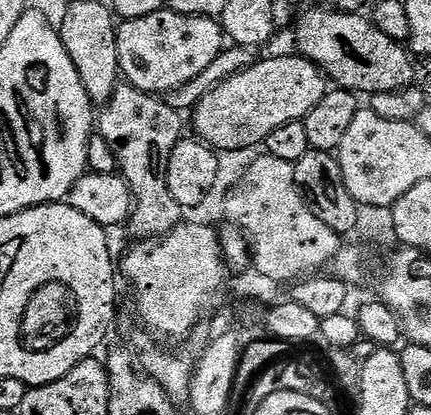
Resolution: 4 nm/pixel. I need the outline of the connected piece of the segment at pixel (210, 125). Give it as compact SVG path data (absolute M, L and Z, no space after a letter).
M293 56L294 58L266 58L255 61L254 65L234 74L224 84L212 88L208 96L199 100L192 111L194 117L193 133L206 145L214 147L219 152L225 150L250 150L253 146L261 147L276 128L289 122L303 121L320 100L324 100L328 89L328 79L316 64L312 64L307 58Z

